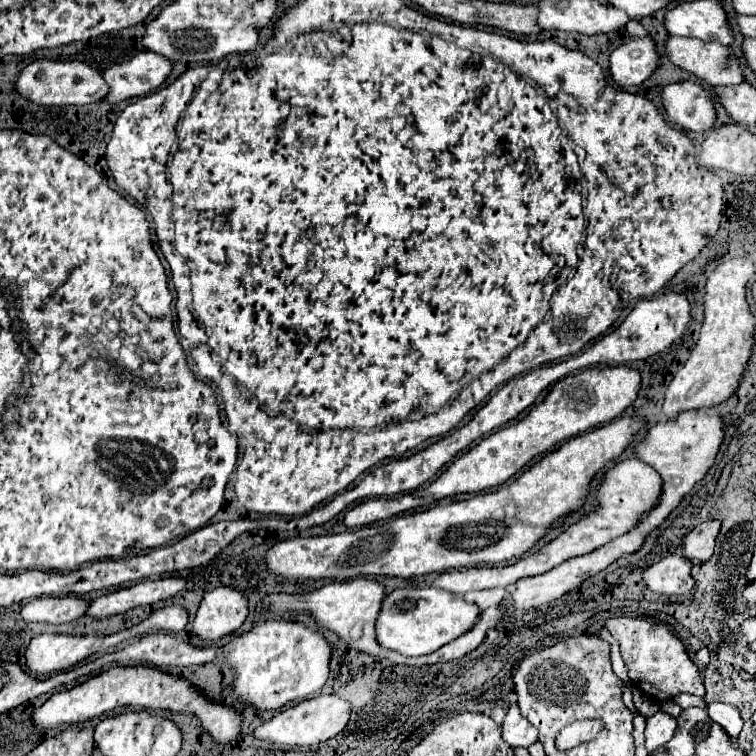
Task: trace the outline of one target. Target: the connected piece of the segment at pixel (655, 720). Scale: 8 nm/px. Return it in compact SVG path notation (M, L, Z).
M658 711L656 715L652 715L648 721L646 721L646 729L644 729L644 735L646 735L646 749L648 753L656 751L658 747L662 747L664 743L668 743L672 739L676 731L676 719Z

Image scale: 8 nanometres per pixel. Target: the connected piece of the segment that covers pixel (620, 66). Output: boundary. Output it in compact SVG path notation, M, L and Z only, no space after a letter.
M634 37L610 55L612 79L620 87L640 85L656 71L658 61L656 43L650 37Z

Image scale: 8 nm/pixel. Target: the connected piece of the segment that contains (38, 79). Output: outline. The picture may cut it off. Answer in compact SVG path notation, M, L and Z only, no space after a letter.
M34 61L16 79L16 91L38 105L88 105L102 101L110 87L102 71L80 61Z

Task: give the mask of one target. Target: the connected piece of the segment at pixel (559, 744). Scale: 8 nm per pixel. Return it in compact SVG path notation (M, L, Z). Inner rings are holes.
M584 719L584 721L574 721L568 727L564 727L562 731L558 731L556 735L556 749L558 751L568 751L574 749L576 745L588 743L592 739L598 737L598 733L602 731L602 721L598 719Z

